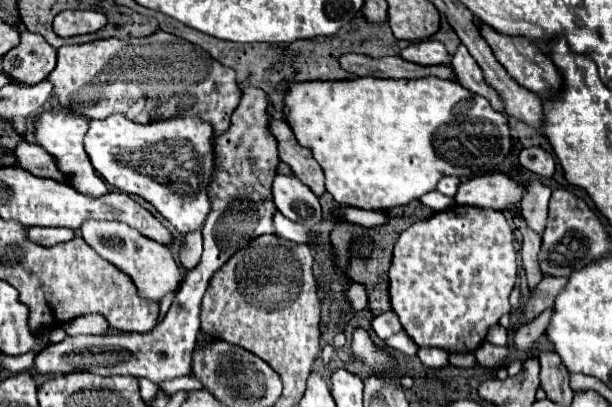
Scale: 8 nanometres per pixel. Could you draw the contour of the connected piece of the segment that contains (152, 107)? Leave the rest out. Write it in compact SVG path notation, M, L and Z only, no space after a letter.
M154 31L142 39L104 39L84 45L64 45L58 49L58 65L48 75L54 83L54 93L64 109L70 109L88 119L106 119L112 113L122 113L136 123L150 123L160 117L172 115L198 115L214 127L220 135L230 125L230 115L240 103L242 91L236 85L236 73L230 67L220 65L204 49L164 31Z

